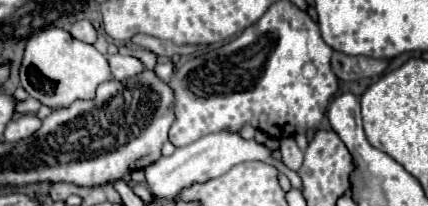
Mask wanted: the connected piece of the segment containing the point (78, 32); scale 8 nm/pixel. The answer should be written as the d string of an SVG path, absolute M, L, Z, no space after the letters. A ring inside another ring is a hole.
M75 21L75 23L71 25L69 33L71 33L75 39L83 41L83 43L91 43L91 45L93 45L93 43L97 41L97 29L95 29L89 21Z

